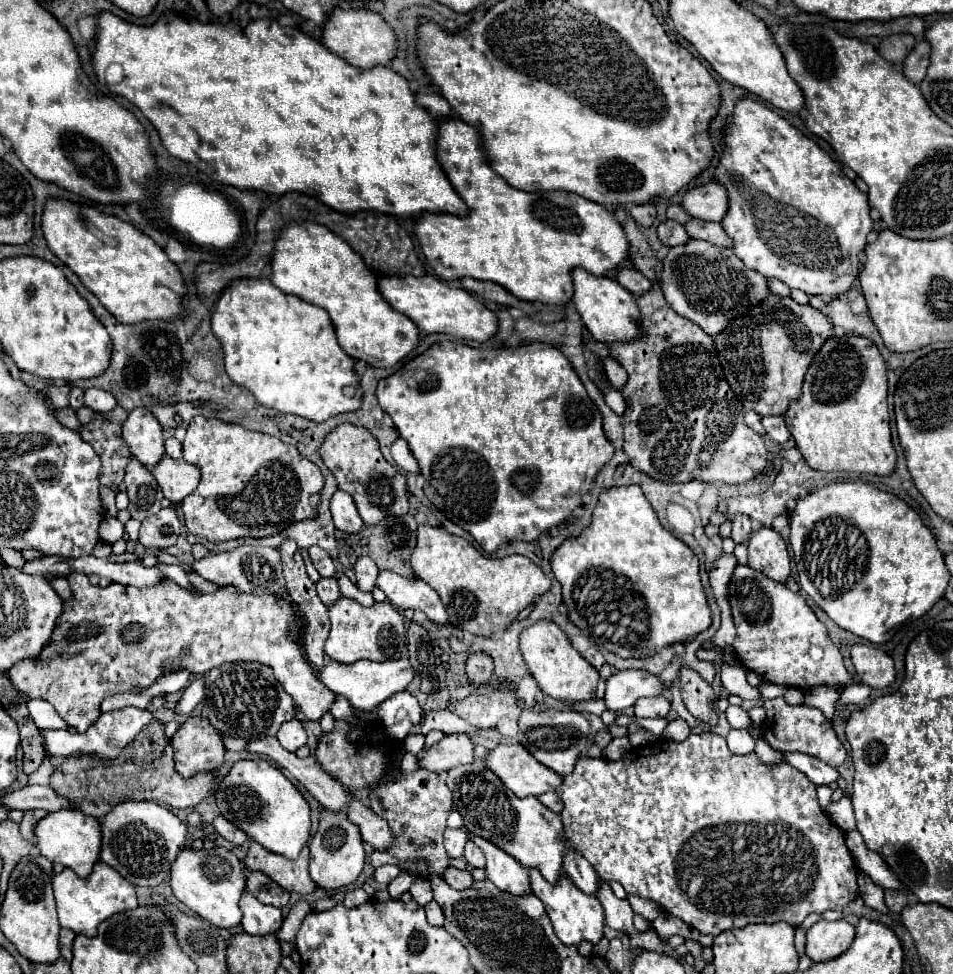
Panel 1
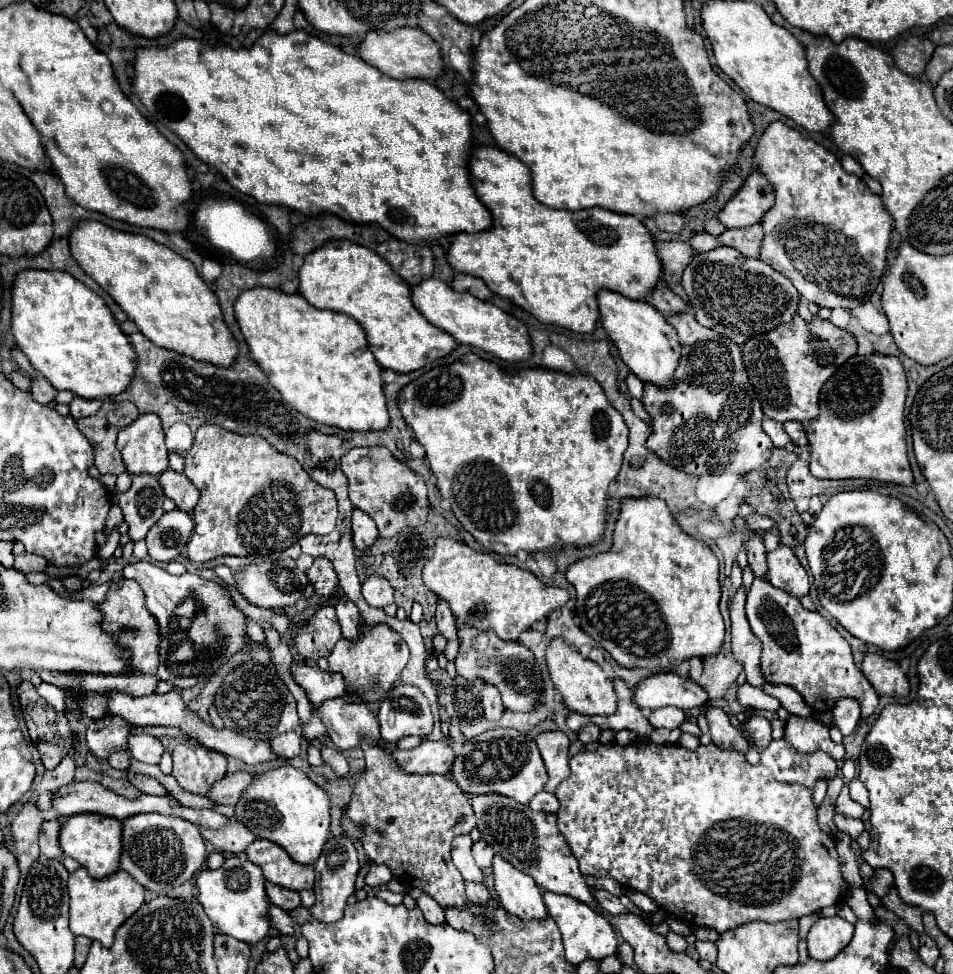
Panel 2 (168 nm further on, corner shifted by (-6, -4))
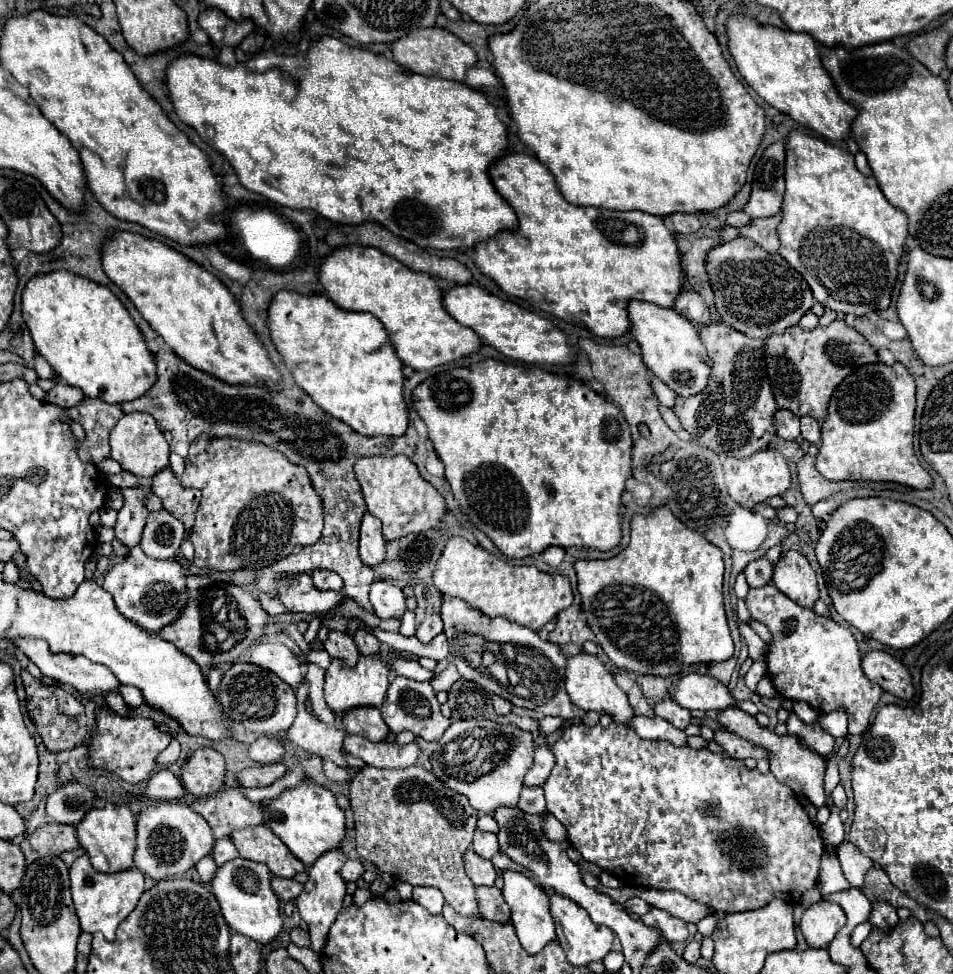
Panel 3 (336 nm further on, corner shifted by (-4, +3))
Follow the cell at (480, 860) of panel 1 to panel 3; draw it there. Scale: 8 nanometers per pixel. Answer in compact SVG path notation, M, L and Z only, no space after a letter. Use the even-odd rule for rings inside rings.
M475 830L473 850L475 850L481 858L493 858L493 854L499 852L497 836L495 836L493 832L481 832L481 830Z

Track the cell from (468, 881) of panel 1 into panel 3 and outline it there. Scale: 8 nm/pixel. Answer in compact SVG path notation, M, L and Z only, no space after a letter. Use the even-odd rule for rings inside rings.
M495 886L477 888L477 900L479 900L479 912L483 918L493 920L493 922L501 922L501 924L507 924L511 920L509 904L505 902L499 888L495 888Z

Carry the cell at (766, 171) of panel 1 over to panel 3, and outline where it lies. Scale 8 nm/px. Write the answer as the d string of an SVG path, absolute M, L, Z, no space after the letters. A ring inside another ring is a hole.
M793 130L787 140L785 182L787 190L781 208L779 254L807 280L815 300L837 314L865 316L873 310L887 310L899 274L899 260L909 236L907 214L883 196L873 176L865 176L857 170L855 158L845 146L833 146L827 140L807 136L799 130Z

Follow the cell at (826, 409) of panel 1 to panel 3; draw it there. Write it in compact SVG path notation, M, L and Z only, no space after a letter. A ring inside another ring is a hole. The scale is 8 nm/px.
M867 364L857 368L837 390L829 404L827 420L821 426L821 446L817 456L819 472L831 480L863 480L863 482L895 482L917 490L933 484L931 474L919 464L913 450L915 434L915 380L903 364Z

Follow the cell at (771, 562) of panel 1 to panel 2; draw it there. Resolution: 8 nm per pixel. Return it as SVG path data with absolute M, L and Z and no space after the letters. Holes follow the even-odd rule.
M779 543L777 549L769 551L767 567L767 579L773 587L779 587L793 597L803 597L809 593L809 575L801 567L791 547Z

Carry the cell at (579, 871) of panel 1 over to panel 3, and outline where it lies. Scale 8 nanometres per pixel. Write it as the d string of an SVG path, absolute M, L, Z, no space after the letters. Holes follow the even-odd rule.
M631 898L631 900L627 900L625 904L623 904L623 908L627 910L627 912L633 912L633 914L639 914L639 916L643 916L645 912L649 912L653 906L651 904L647 904L645 900L641 900L641 898Z

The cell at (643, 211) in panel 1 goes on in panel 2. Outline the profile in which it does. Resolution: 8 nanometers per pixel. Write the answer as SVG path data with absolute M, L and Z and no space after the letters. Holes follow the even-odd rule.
M657 213L653 215L653 219L655 219L655 225L667 233L679 233L683 227L683 219L677 213Z

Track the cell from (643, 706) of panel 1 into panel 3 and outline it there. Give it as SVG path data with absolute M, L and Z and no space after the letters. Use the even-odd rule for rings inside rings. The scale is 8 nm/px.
M663 700L653 710L655 710L655 714L659 718L667 720L669 724L673 724L679 730L685 730L691 724L691 712L687 708L683 708L683 706L679 706L673 700Z

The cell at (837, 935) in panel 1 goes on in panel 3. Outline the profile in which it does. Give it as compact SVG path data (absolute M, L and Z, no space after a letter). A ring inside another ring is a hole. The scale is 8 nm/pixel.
M821 900L805 910L799 928L811 948L825 948L843 928L843 924L845 924L843 908L835 902Z

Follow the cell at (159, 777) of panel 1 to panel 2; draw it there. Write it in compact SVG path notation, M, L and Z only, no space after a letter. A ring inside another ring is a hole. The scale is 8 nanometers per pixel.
M237 771L231 775L225 775L223 779L215 781L211 785L211 789L207 791L207 799L211 799L217 805L235 805L241 791L245 791L245 787L253 781L251 773L245 771Z

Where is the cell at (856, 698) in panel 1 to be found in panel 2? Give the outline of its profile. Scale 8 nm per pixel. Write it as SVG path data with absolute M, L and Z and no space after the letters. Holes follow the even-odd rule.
M843 697L843 699L839 699L835 703L835 707L831 711L833 711L835 725L841 729L841 733L843 735L851 735L855 725L861 719L861 705L859 705L859 701L853 699L853 697Z

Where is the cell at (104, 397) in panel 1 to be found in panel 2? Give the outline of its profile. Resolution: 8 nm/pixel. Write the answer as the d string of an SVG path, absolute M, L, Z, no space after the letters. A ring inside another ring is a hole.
M75 397L73 403L69 405L73 419L81 419L81 417L89 417L95 415L103 405L103 399L83 399L83 397Z

